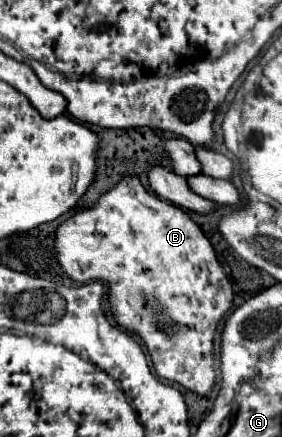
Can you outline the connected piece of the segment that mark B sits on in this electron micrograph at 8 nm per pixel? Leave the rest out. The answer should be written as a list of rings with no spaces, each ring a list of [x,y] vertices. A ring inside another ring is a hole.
[[[124,177],[114,189],[86,211],[66,219],[56,231],[56,251],[62,269],[74,281],[100,281],[108,285],[108,303],[124,329],[140,335],[160,377],[206,395],[216,379],[212,339],[222,315],[232,307],[232,283],[202,229],[176,205],[148,193],[136,177]]]

